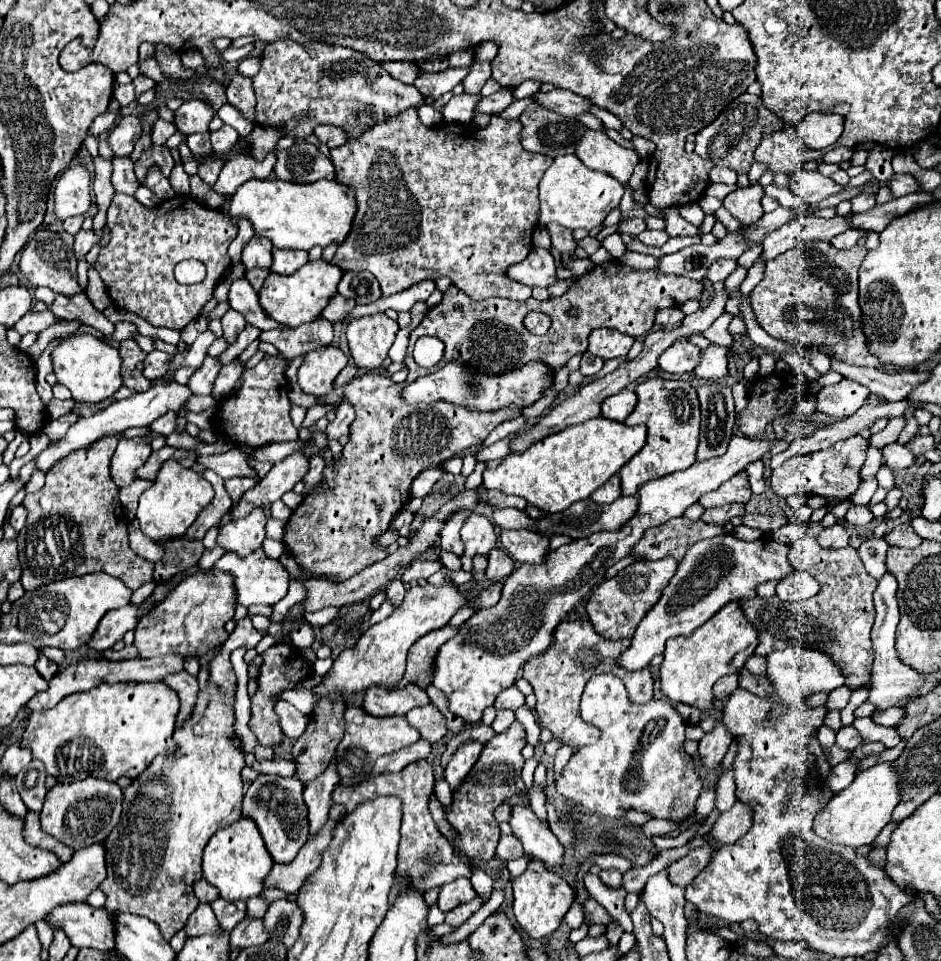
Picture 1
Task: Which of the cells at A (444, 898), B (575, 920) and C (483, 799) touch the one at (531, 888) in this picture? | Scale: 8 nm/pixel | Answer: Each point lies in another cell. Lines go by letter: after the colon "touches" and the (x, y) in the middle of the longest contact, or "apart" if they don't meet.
A: apart
B: touches (567, 911)
C: apart

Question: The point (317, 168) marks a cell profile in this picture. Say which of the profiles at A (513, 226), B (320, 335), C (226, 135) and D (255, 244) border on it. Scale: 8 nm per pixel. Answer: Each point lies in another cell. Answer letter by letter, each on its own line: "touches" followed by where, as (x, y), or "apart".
A: touches (333, 166)
B: apart
C: apart
D: apart

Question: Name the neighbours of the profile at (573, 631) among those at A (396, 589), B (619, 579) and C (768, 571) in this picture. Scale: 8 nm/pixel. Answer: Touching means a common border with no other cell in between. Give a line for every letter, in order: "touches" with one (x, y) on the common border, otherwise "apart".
A: apart
B: touches (601, 634)
C: touches (621, 667)

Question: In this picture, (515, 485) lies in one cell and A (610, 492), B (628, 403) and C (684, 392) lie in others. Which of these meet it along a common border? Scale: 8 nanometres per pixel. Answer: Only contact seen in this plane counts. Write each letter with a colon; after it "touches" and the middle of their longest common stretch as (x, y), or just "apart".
A: touches (602, 484)
B: touches (612, 418)
C: touches (641, 447)

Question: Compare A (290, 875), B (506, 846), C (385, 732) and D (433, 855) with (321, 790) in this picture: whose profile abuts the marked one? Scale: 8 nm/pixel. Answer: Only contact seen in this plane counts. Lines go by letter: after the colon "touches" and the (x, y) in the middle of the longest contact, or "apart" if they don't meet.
A: touches (320, 830)
B: apart
C: touches (336, 770)
D: touches (331, 791)

